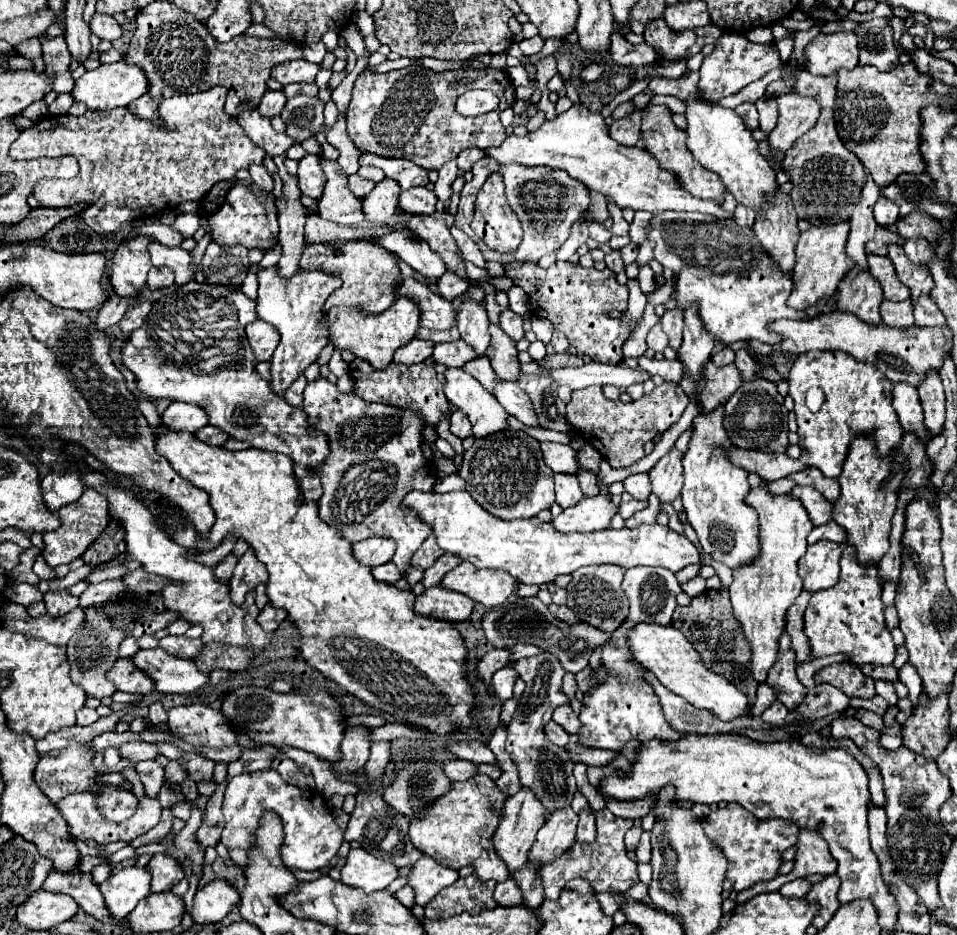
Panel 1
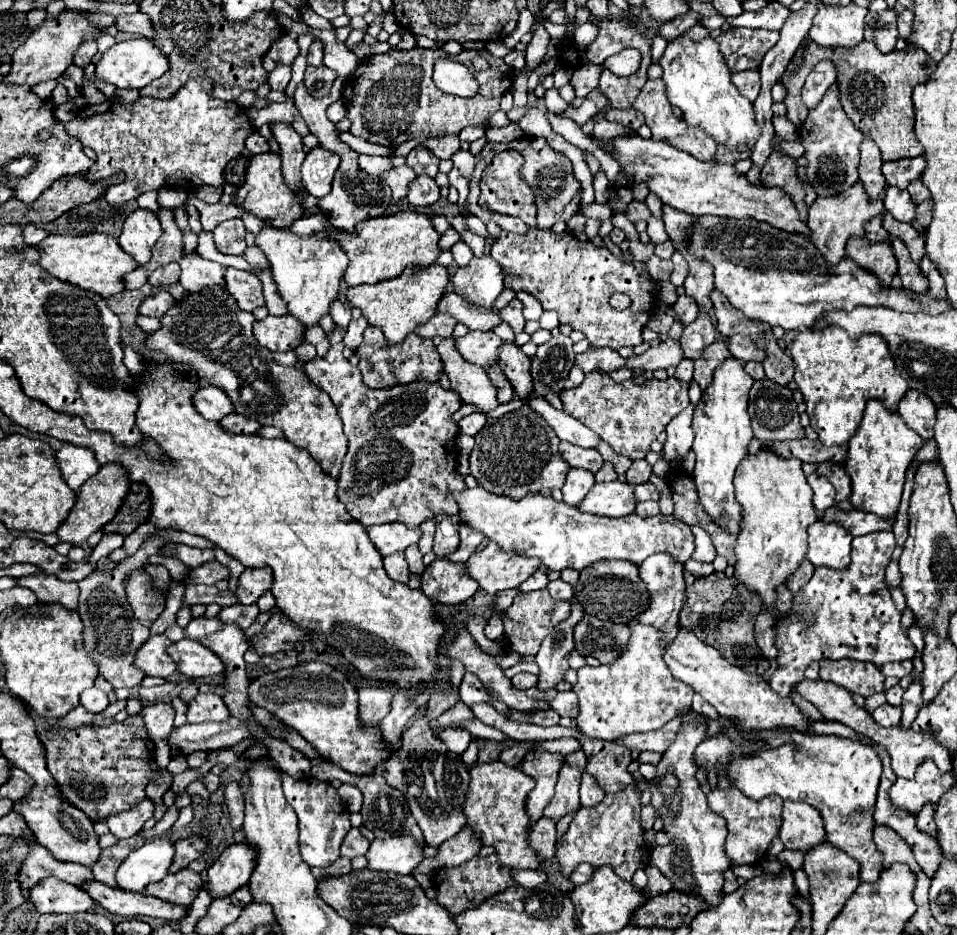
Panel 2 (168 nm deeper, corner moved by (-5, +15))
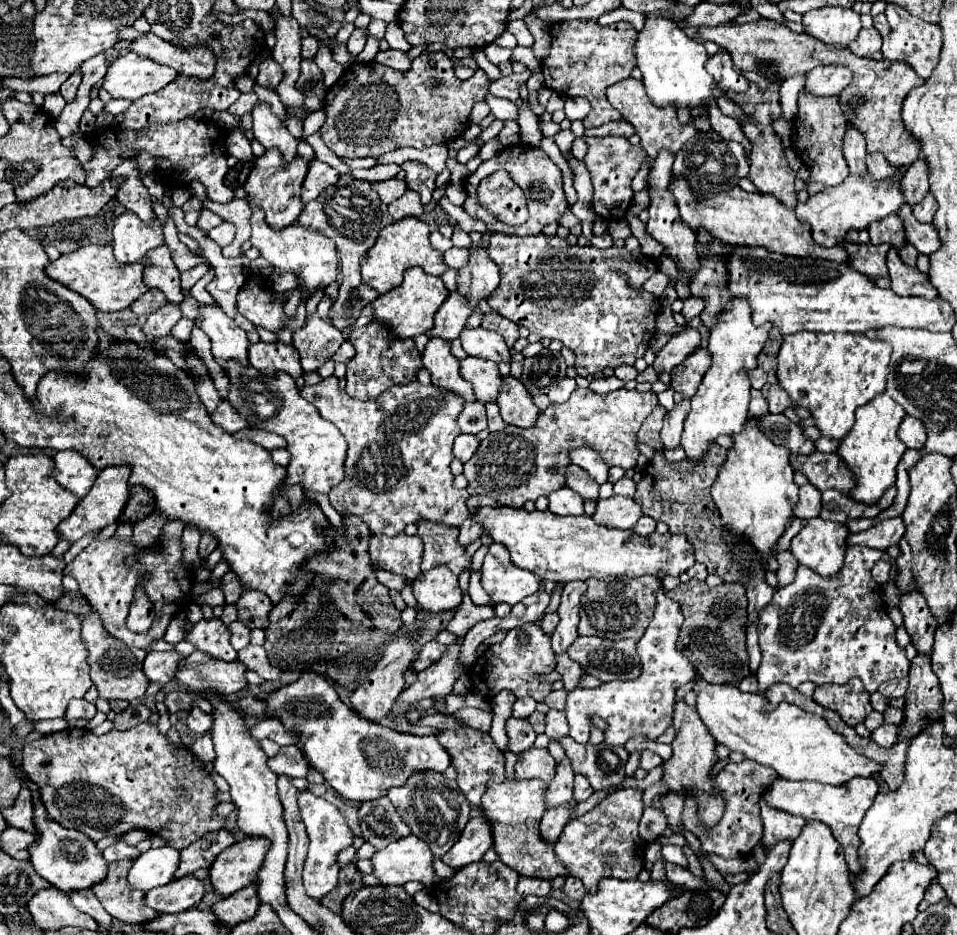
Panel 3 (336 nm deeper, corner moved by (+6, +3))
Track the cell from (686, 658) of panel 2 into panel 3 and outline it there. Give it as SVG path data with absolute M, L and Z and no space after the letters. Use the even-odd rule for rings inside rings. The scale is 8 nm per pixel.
M699 681L695 691L697 713L717 743L731 751L741 751L747 759L765 767L773 767L783 779L845 785L853 777L877 777L881 773L881 765L849 747L845 737L835 733L823 717L807 713L797 705L781 703L769 709L763 695L743 693L727 685L709 685L707 681Z

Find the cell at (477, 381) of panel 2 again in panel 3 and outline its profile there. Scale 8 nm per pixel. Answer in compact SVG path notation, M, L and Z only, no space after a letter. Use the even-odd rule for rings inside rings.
M431 337L425 345L425 351L421 353L423 367L431 373L431 381L437 387L451 389L457 395L461 395L465 401L475 401L473 387L469 381L461 377L461 365L459 359L451 353L451 343L441 337Z

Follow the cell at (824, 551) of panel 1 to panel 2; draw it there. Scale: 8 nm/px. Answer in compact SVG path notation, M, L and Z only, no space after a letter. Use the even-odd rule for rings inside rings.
M816 521L808 527L808 561L814 567L846 569L850 563L852 535L838 523Z

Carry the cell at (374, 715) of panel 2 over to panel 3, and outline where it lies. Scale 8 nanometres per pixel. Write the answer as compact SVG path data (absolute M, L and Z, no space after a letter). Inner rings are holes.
M403 635L403 637L395 637L393 641L387 643L385 651L383 651L383 657L381 661L369 671L367 679L363 681L363 685L351 695L351 703L355 705L355 711L369 719L369 721L379 721L383 719L395 705L395 699L399 697L399 693L403 691L405 687L405 679L403 679L403 673L405 669L413 663L415 659L415 651L413 651L413 639L409 635Z

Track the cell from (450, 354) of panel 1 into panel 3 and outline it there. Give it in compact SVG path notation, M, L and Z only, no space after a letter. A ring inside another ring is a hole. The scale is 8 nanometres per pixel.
M467 357L461 361L461 375L473 383L477 401L481 403L497 401L497 393L501 391L501 375L493 361Z

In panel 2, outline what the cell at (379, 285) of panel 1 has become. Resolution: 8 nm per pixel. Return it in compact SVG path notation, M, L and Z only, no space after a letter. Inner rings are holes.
M402 211L394 215L384 215L376 219L368 219L360 223L356 233L348 233L344 229L334 229L328 235L330 239L338 241L344 253L350 259L350 265L344 273L344 281L354 287L362 283L380 283L384 279L394 279L400 275L408 265L412 267L428 267L438 257L438 239L440 235L434 231L430 219L422 213Z

